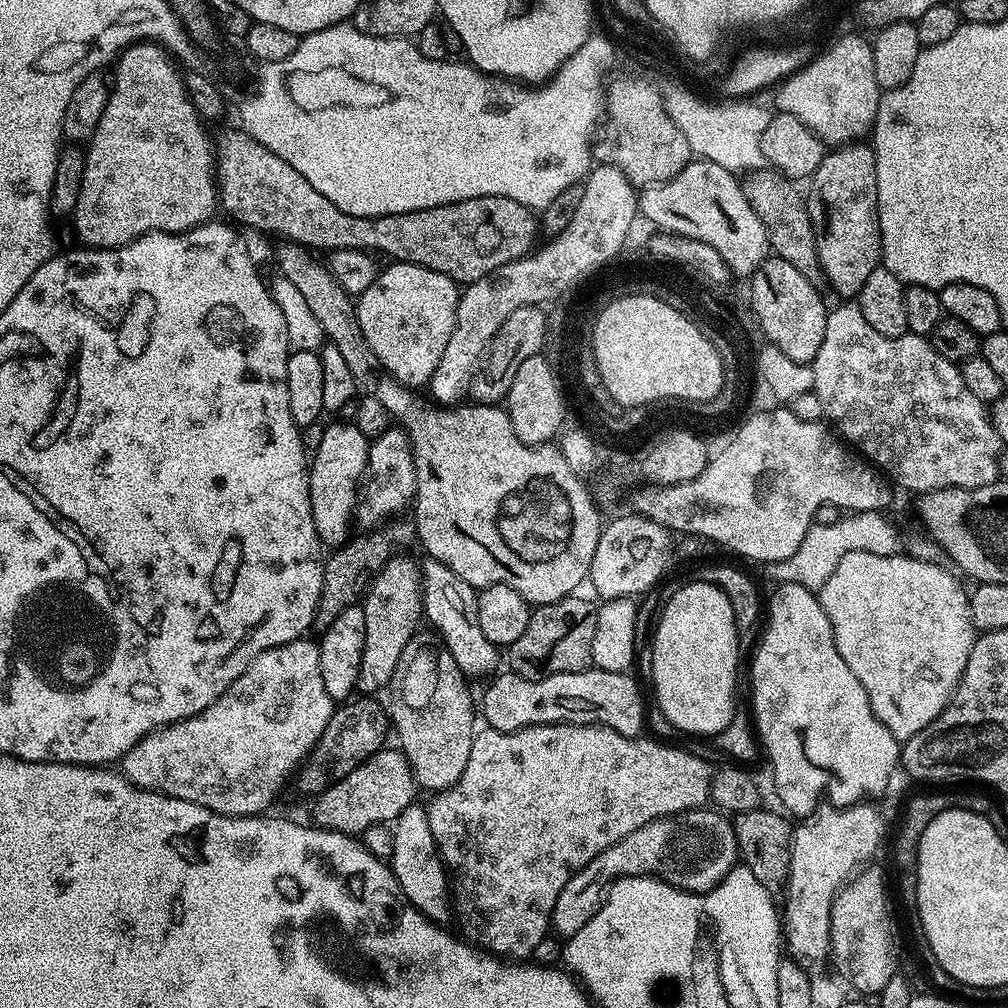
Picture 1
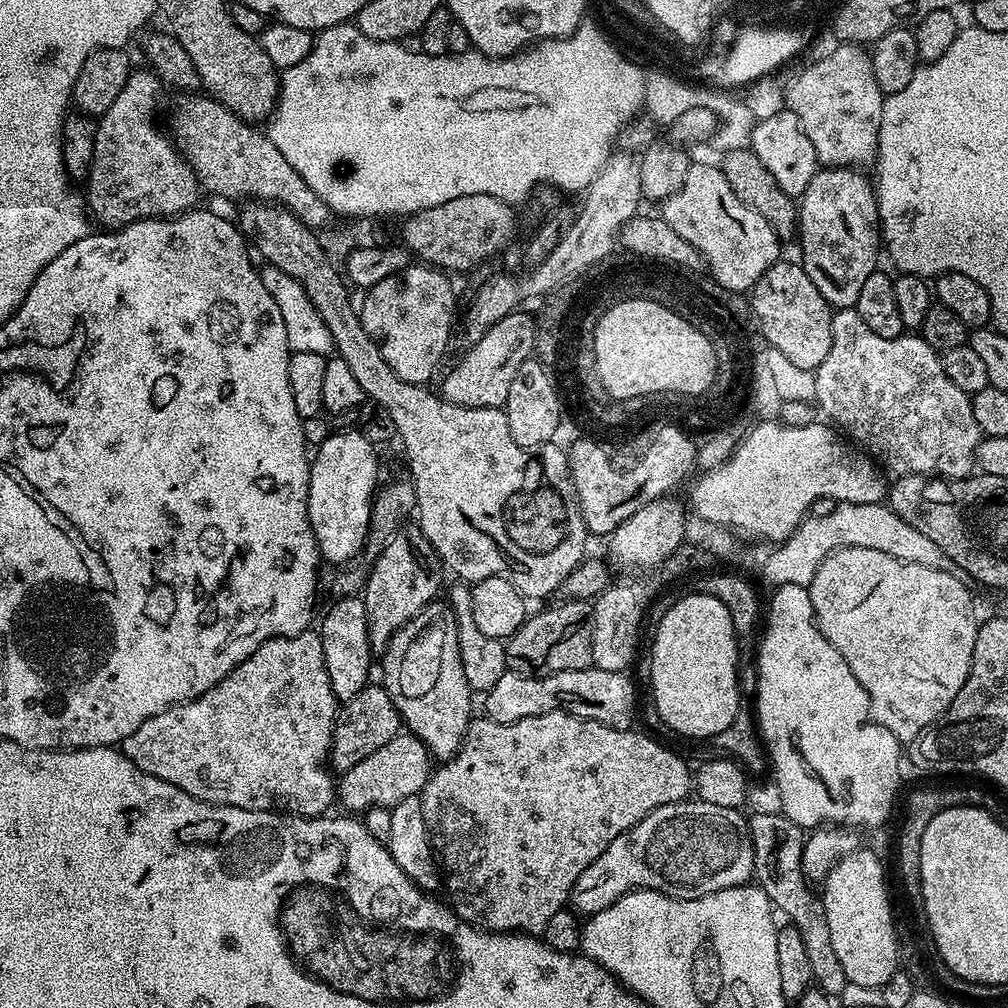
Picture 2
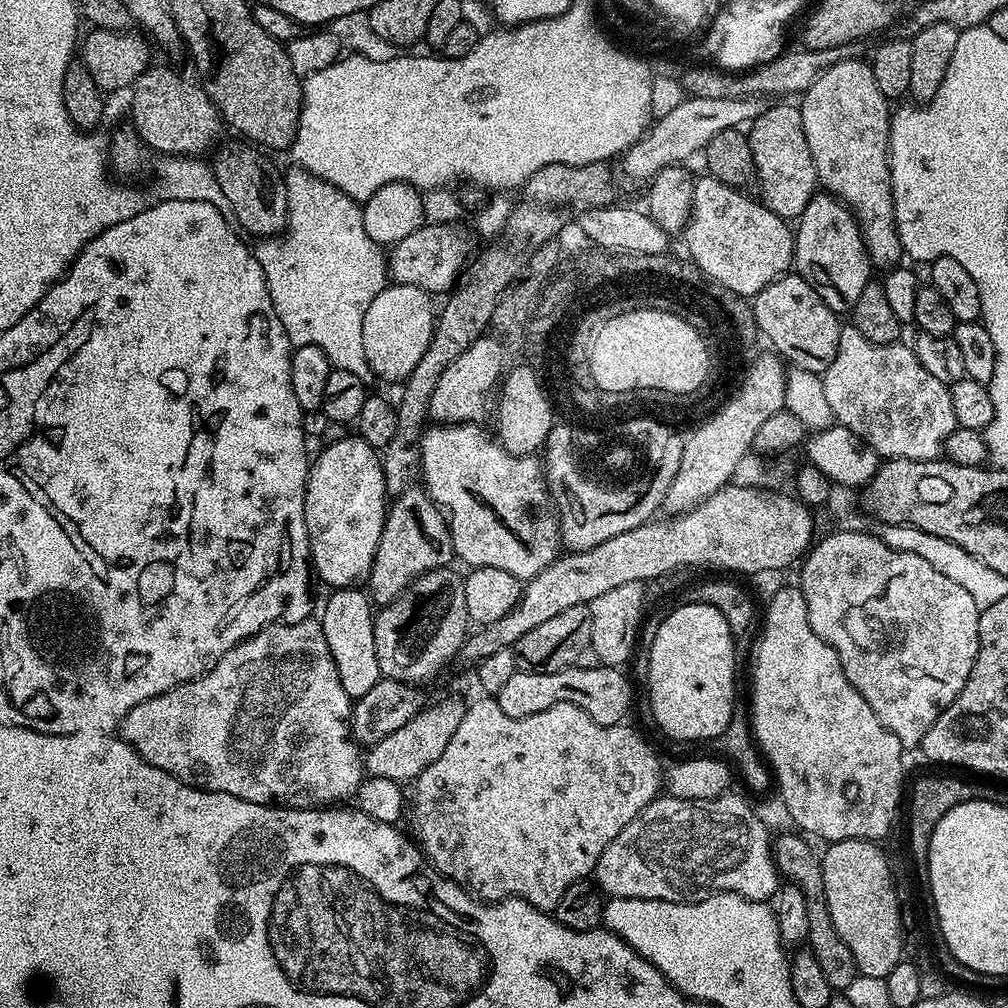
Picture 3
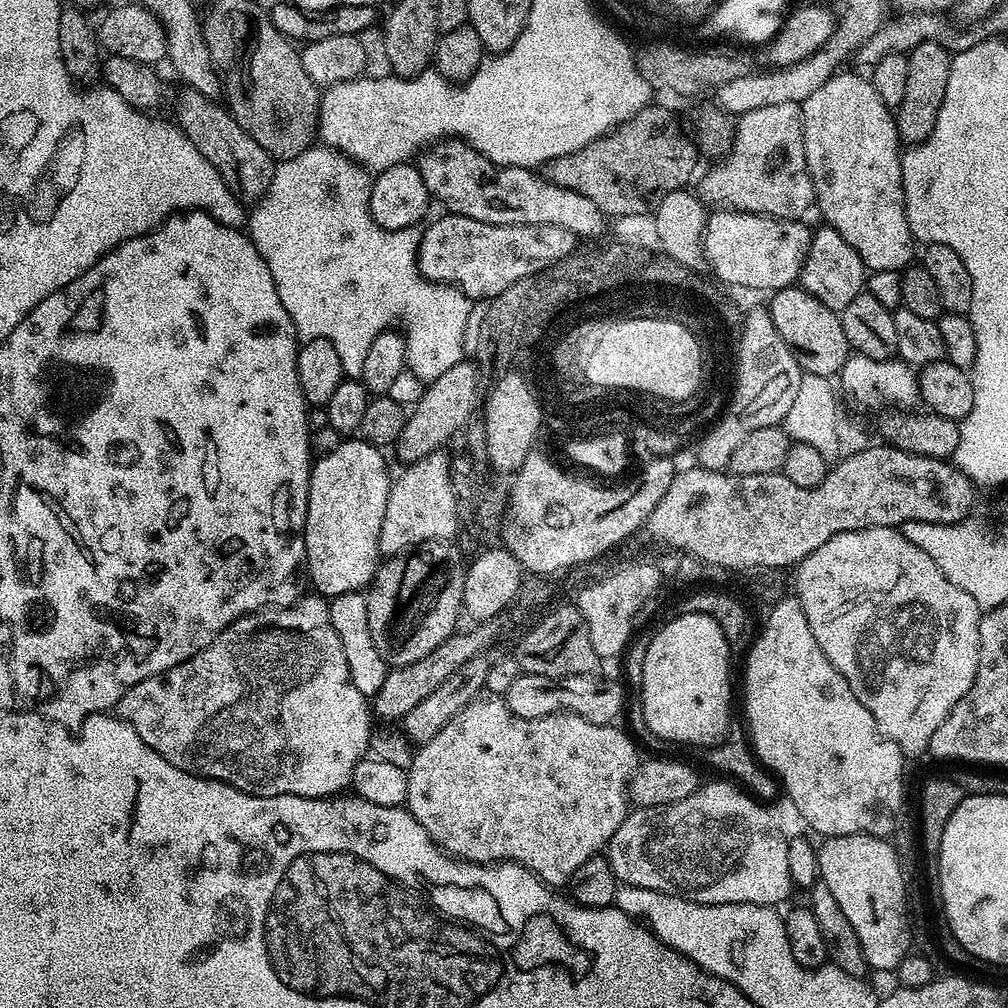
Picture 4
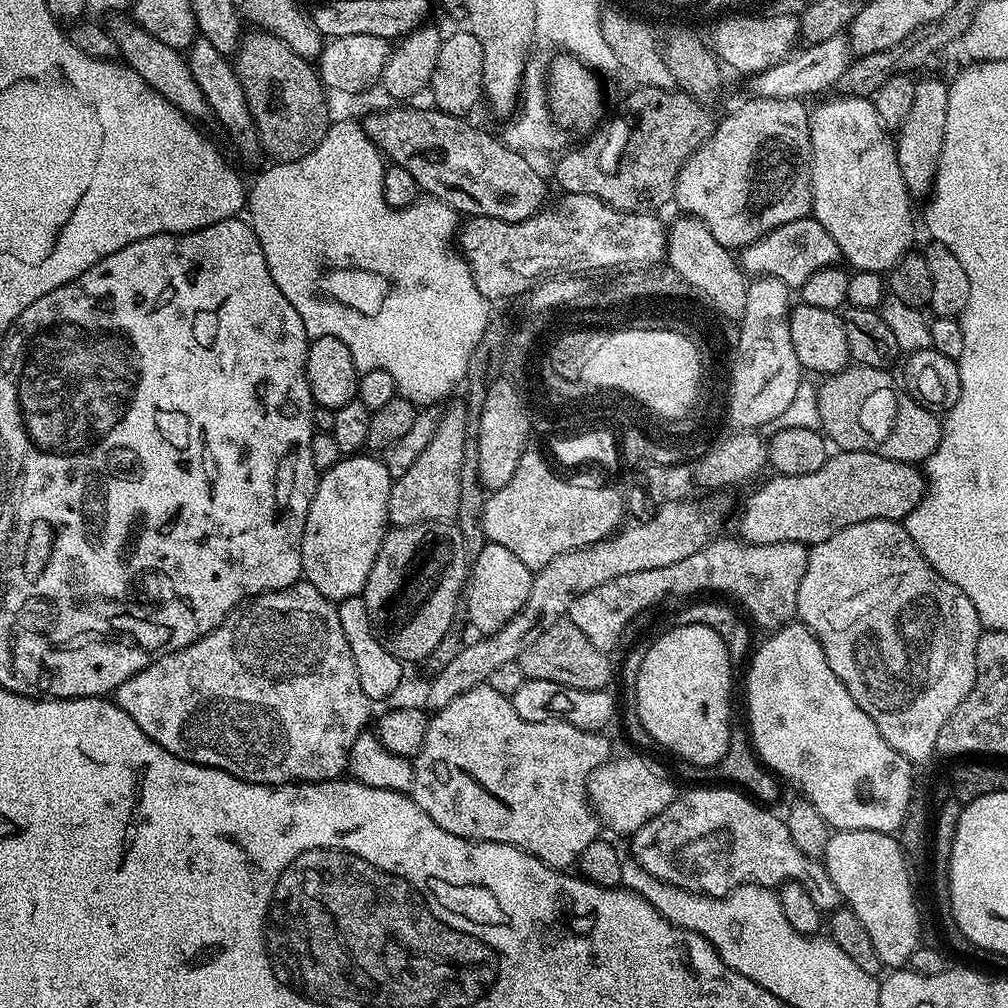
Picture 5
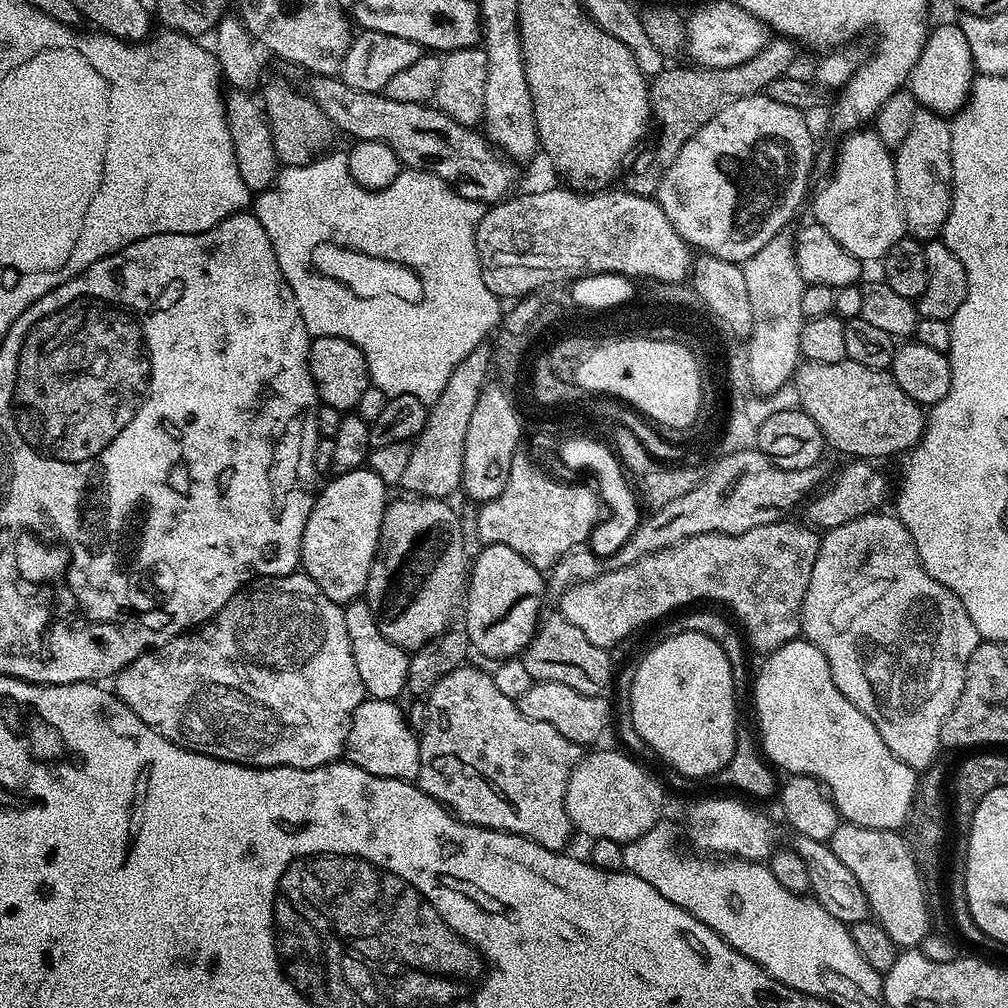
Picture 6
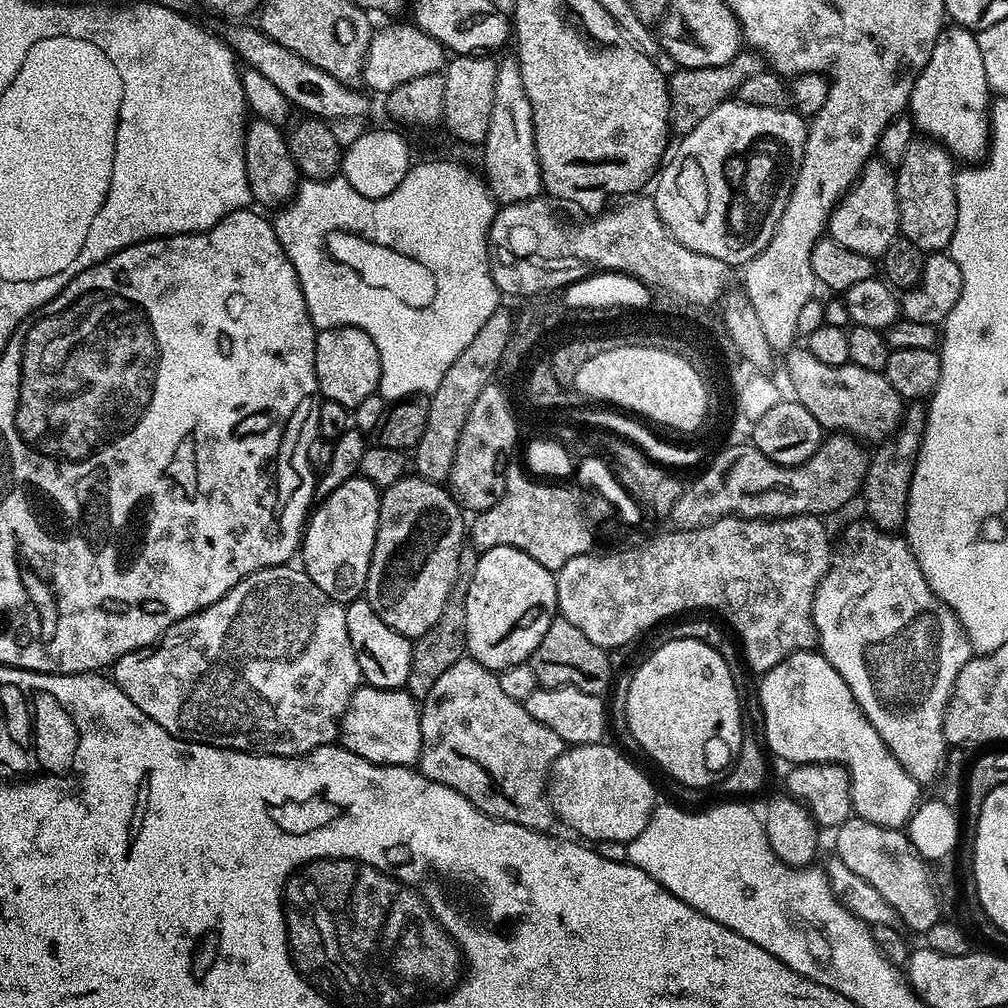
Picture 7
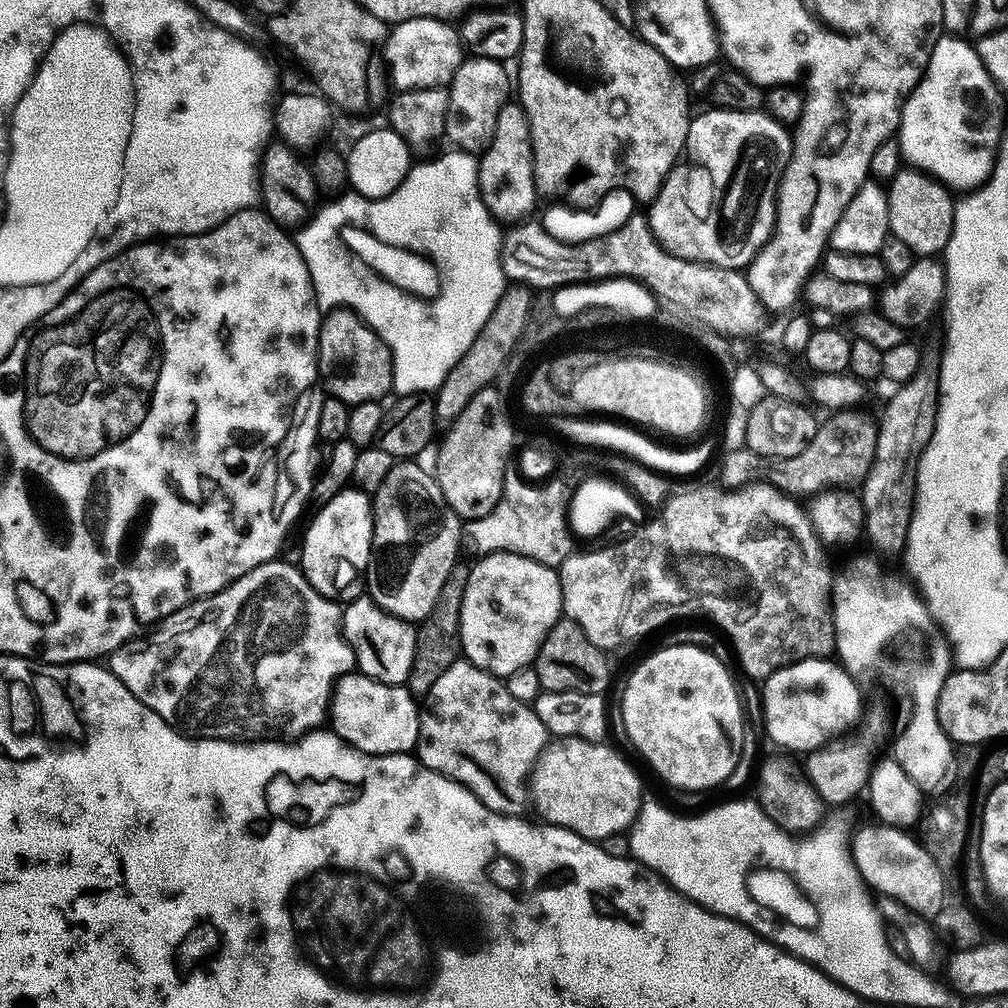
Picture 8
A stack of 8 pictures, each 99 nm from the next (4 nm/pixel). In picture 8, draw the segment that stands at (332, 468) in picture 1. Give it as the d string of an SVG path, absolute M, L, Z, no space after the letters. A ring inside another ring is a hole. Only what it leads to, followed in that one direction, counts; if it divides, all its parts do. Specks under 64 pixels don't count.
M349 486L330 498L330 502L319 505L318 511L320 513L313 518L312 525L304 536L304 544L302 540L299 567L310 586L314 586L314 590L318 590L323 596L331 596L337 602L354 600L365 591L368 559L372 553L372 502L369 493Z

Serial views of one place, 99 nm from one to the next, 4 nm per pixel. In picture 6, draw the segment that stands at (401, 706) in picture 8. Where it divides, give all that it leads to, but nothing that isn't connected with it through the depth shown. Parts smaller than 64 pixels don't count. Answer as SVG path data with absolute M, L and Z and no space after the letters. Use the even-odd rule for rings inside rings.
M366 698L356 707L348 731L346 760L372 776L412 782L420 775L420 742L417 733L408 729L398 705L390 700Z

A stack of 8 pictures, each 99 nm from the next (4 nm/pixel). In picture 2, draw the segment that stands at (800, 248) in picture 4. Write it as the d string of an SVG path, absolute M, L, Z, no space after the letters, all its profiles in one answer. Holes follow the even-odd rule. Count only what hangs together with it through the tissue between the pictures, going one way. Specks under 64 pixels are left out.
M689 163L686 170L686 182L682 182L682 186L674 195L663 201L662 208L664 208L662 219L681 238L686 238L690 246L700 251L707 271L712 271L713 278L722 287L729 288L732 292L747 293L756 285L758 278L762 278L762 274L766 274L766 270L770 270L770 266L781 259L782 241L774 234L770 222L766 222L766 218L762 218L758 210L750 210L750 206L746 206L746 202L742 202L742 198L738 198L738 194L730 190L730 182L726 182L723 171L717 165L715 168L712 164Z

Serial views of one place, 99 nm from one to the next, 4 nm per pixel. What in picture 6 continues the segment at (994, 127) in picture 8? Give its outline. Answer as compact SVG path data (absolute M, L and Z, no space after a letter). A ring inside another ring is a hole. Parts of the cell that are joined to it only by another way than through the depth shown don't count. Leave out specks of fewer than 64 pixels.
M959 23L940 24L928 32L928 41L914 66L910 77L910 91L917 105L929 112L948 118L960 111L972 94L974 67L970 45L966 43L966 34L962 34Z

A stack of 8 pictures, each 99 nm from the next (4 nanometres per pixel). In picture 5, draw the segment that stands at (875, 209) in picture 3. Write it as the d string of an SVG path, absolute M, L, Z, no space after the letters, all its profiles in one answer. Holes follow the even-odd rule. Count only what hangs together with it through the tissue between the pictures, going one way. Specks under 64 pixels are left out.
M837 95L810 112L810 146L812 147L811 215L826 226L830 238L838 242L841 257L849 269L887 274L900 259L913 251L916 224L912 221L913 197L898 170L898 154L893 133L884 127L871 99L863 96Z

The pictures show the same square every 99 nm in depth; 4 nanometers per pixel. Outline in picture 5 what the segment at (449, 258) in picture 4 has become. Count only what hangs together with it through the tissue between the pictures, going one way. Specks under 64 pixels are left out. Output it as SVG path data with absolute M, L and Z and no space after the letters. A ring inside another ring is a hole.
M574 192L563 197L557 208L551 206L536 212L522 222L506 222L498 218L473 216L463 221L458 232L458 251L468 263L478 290L490 302L495 301L496 287L504 284L508 276L524 276L535 281L543 272L559 274L588 274L591 268L616 268L629 266L655 266L665 259L668 250L668 230L659 215L650 212L623 212L614 210L606 202L585 192Z

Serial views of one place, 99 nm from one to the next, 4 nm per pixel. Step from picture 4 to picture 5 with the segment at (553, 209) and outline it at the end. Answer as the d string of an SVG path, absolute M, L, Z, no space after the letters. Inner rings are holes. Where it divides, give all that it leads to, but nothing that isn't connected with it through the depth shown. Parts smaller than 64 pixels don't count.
M392 106L389 112L372 112L363 117L365 134L375 142L377 148L393 165L409 171L413 175L417 189L421 193L446 202L457 214L465 217L485 216L506 222L522 222L545 207L544 195L548 188L540 177L540 172L531 164L525 153L517 152L504 143L499 135L491 136L484 128L475 128L471 119L451 116L435 107L408 108L412 106Z

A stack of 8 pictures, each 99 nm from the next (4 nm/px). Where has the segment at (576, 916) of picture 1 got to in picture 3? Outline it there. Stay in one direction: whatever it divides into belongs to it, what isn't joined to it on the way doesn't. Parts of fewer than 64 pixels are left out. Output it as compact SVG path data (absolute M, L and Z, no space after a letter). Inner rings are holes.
M664 794L652 800L638 818L606 846L602 858L598 858L594 873L596 887L608 898L642 898L679 904L693 904L715 892L733 892L747 900L771 901L778 892L776 861L772 859L773 837L769 827L760 821L755 807L742 797L732 795L713 800L683 800Z

